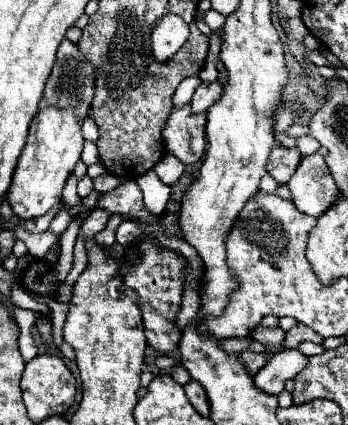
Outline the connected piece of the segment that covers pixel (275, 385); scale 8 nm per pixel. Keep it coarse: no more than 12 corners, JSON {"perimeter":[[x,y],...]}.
{"perimeter":[[283,350],[255,374],[255,384],[279,394],[309,358]]}

